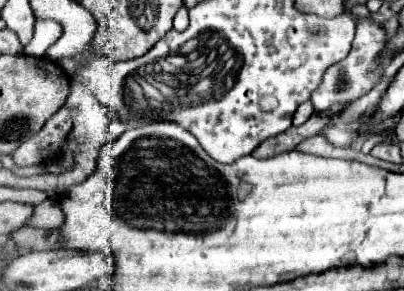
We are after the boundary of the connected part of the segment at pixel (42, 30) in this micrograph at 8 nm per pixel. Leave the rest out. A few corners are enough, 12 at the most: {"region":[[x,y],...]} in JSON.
{"region":[[36,18],[34,35],[23,52],[44,56],[62,36],[56,20]]}

